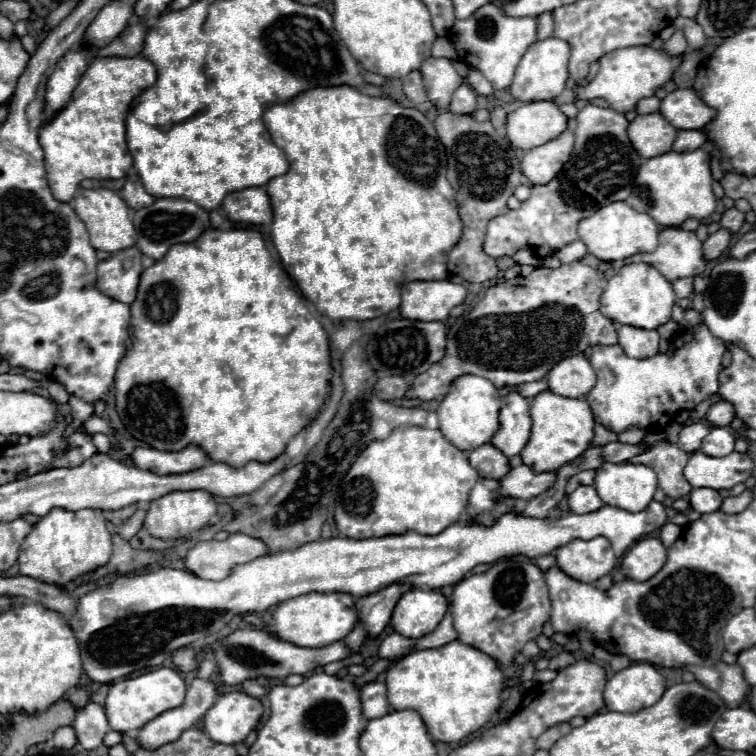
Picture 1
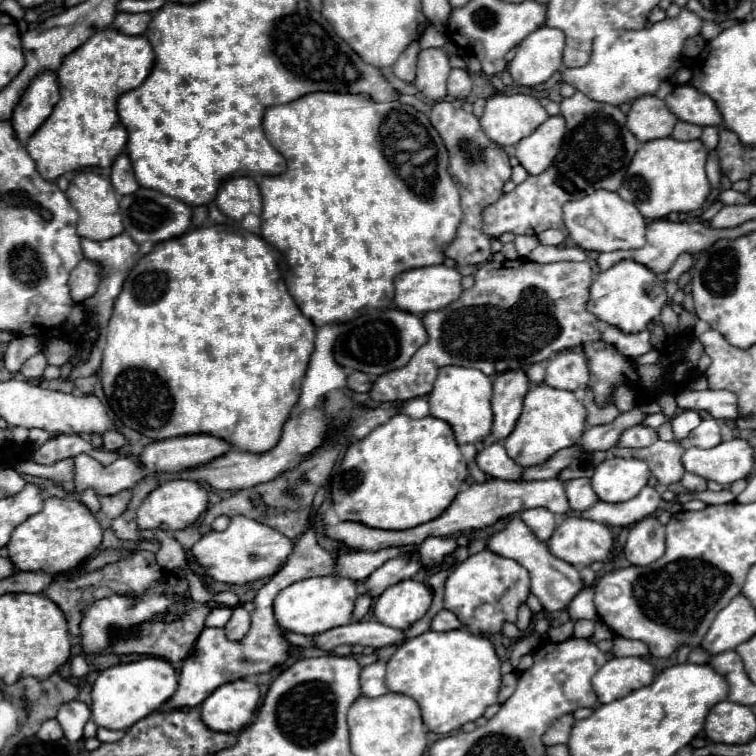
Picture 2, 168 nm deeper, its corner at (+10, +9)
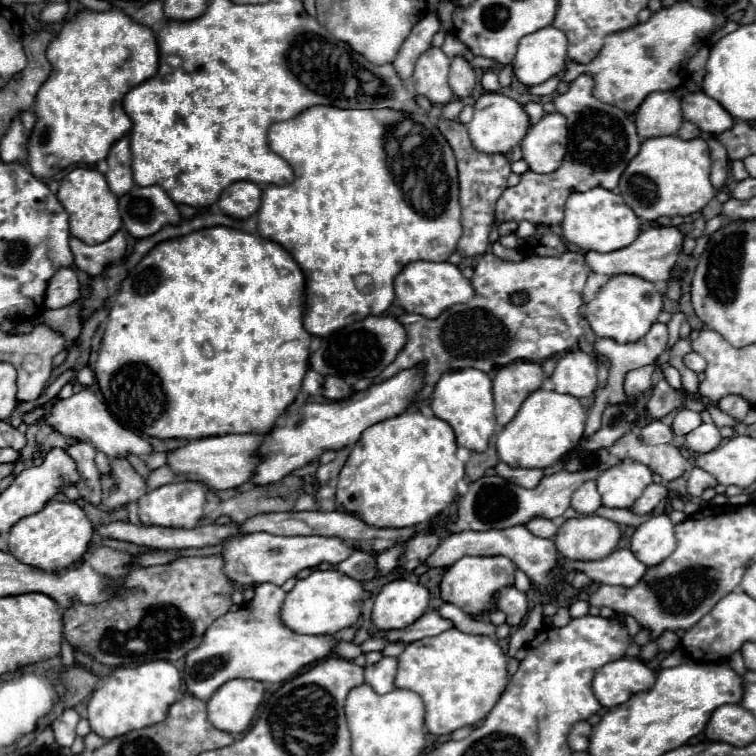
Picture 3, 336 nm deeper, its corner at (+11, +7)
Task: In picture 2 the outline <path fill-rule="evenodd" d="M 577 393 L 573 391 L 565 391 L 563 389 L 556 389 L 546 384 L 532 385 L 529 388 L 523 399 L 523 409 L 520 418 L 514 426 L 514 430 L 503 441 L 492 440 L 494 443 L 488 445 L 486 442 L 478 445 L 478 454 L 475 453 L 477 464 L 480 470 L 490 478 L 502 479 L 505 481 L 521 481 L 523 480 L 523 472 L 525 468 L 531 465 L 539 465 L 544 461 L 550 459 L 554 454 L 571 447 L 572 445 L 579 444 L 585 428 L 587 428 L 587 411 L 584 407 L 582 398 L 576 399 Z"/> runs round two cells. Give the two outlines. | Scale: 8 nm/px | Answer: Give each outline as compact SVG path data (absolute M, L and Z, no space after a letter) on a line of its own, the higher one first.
M546 384L532 385L523 399L523 409L514 430L502 444L506 454L523 468L539 465L554 454L579 444L587 428L587 411L582 398L576 399L577 393L556 389Z
M492 440L494 443L488 445L486 442L478 445L478 454L475 453L477 464L480 470L490 478L502 479L505 481L523 480L525 468L515 463L510 456L506 454L502 441Z

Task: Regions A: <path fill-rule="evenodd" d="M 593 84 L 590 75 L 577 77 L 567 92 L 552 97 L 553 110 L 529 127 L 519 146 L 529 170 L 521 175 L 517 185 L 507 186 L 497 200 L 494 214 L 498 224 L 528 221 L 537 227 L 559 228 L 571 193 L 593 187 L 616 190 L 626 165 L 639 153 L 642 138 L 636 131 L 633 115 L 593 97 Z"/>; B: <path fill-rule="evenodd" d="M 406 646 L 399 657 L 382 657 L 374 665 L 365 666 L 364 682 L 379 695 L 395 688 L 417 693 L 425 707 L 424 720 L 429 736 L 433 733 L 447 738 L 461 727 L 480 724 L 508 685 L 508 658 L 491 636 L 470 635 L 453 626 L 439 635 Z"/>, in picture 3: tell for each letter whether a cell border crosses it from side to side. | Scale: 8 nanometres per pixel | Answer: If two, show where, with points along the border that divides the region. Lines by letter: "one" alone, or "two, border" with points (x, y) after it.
A: two, border (553, 110), (563, 116), (567, 127), (565, 153), (560, 165), (551, 172), (529, 170)
B: two, border (396, 657), (397, 666), (393, 677), (393, 684), (396, 687)

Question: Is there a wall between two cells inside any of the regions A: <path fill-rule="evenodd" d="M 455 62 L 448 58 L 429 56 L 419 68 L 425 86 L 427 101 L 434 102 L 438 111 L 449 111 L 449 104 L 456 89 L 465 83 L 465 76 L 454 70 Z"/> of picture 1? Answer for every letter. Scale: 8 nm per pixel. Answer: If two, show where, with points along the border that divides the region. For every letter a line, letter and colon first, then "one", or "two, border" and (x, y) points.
A: one

